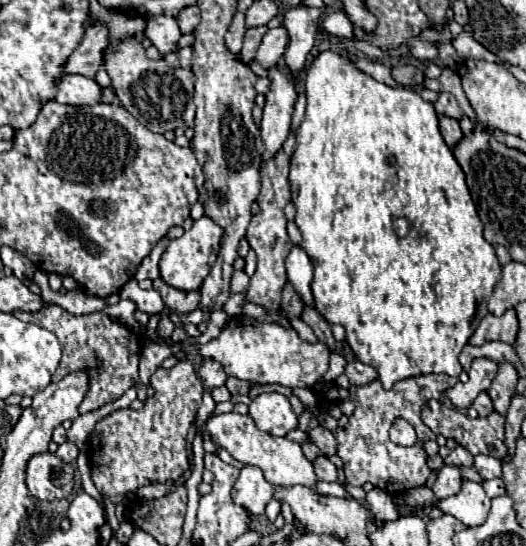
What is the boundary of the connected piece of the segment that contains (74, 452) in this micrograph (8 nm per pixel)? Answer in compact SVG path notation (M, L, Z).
M66 441L66 443L62 443L62 445L58 447L56 455L58 455L60 459L64 459L64 463L74 463L76 457L78 457L78 447L76 447L74 443Z

